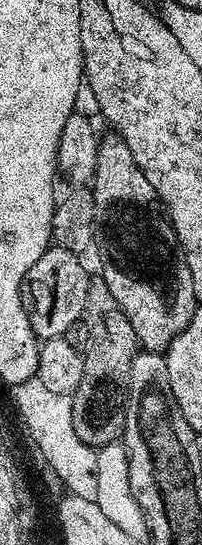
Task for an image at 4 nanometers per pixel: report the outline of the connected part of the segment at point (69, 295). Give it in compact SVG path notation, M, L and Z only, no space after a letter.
M52 245L43 253L41 260L37 260L37 264L25 272L21 291L23 307L27 310L36 338L62 338L75 321L78 323L82 319L92 279L92 275L87 274L83 267L83 260L71 250Z

